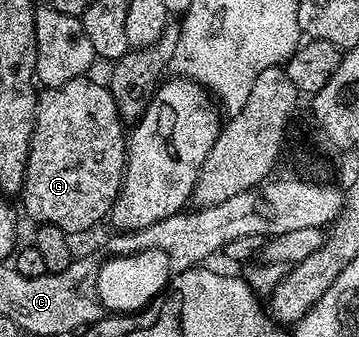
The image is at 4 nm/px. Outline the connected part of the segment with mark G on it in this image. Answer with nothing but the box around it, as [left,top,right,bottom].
[22,78,126,236]

